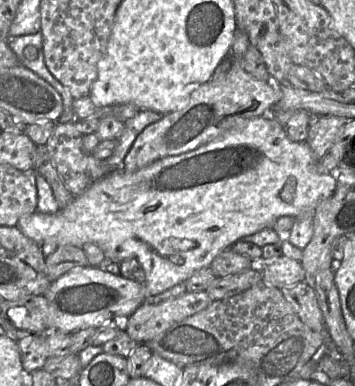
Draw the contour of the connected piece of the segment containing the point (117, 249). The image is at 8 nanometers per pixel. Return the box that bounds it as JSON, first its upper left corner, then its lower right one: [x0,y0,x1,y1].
[17,115,336,301]

